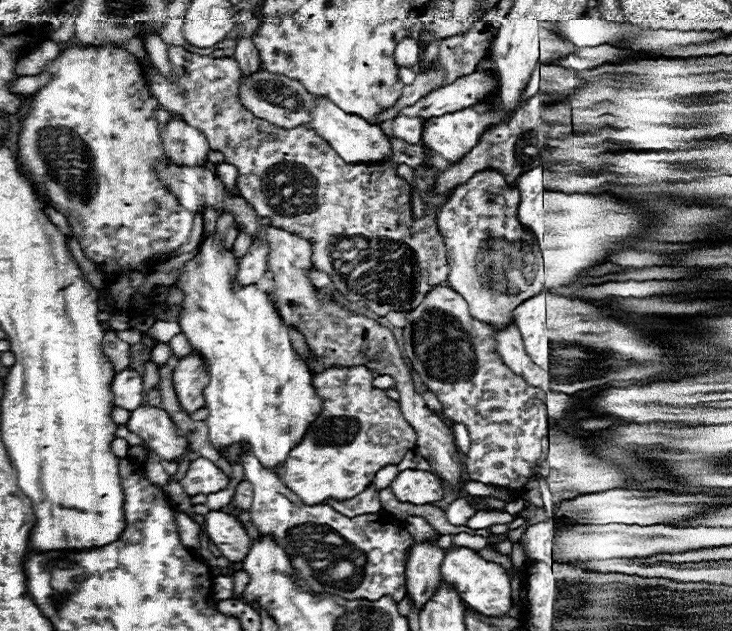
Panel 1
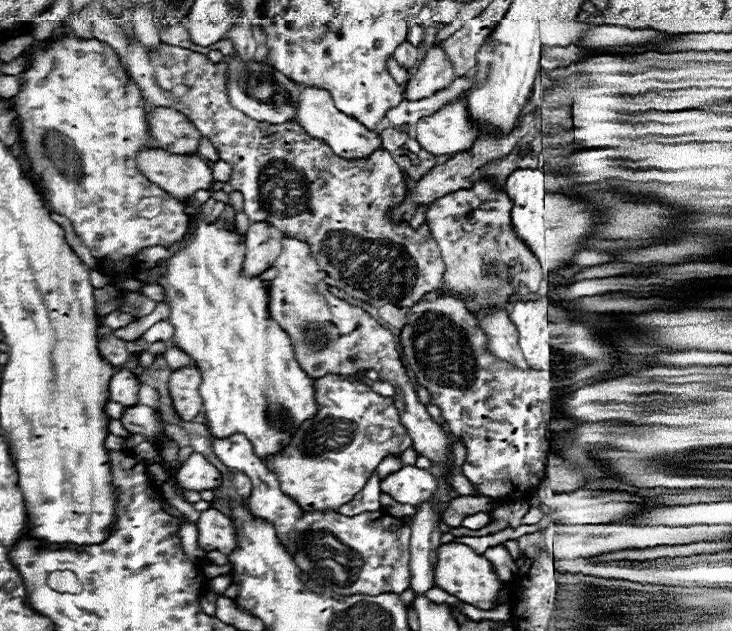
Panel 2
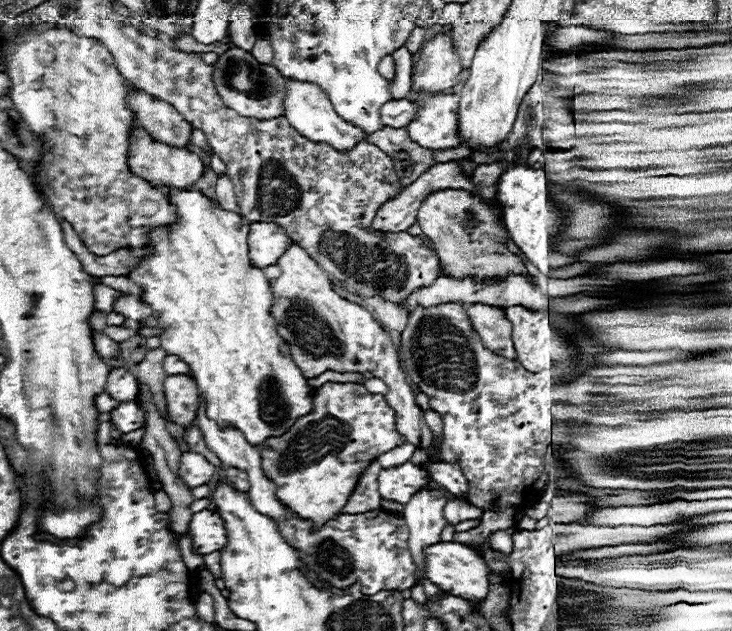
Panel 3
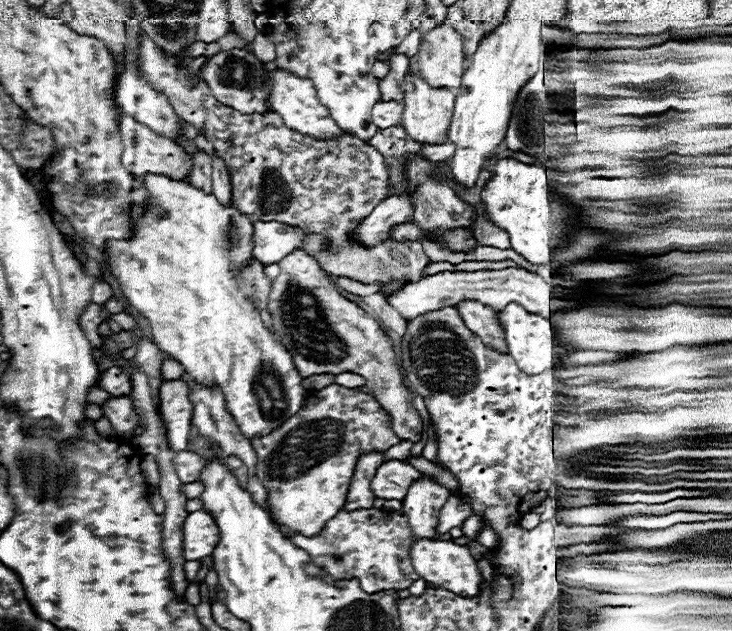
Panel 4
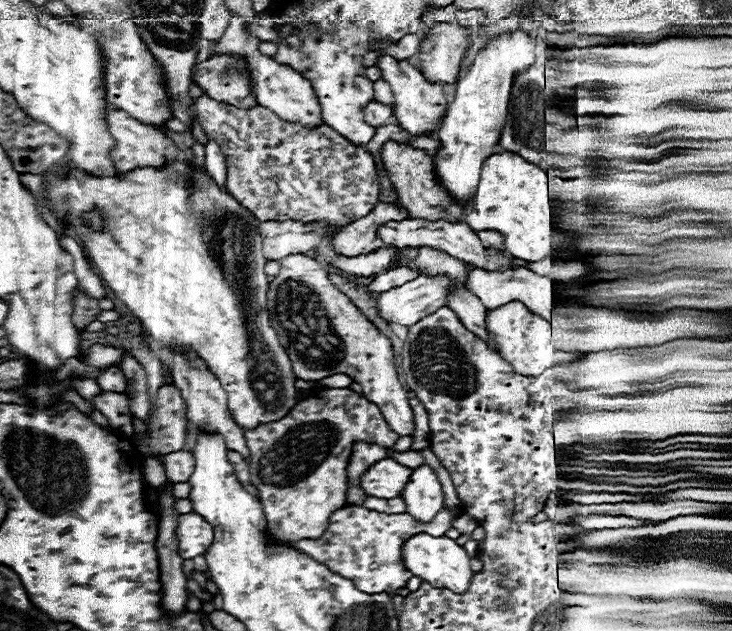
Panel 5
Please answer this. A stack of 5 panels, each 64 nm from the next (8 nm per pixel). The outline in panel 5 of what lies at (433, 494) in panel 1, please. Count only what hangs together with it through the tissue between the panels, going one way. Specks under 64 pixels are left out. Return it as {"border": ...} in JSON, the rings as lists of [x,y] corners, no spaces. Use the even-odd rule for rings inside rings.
{"border":[[[384,458],[376,462],[362,478],[362,488],[368,496],[376,498],[396,498],[402,496],[406,482],[410,480],[412,468],[392,460]]]}

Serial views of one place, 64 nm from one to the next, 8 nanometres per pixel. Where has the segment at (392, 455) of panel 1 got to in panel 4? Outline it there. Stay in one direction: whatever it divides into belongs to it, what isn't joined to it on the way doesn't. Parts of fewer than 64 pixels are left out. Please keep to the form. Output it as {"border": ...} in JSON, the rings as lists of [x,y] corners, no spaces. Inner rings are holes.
{"border":[[[330,384],[312,392],[308,404],[276,432],[252,440],[258,464],[256,474],[268,488],[270,516],[284,530],[316,536],[346,502],[356,462],[368,452],[386,452],[402,442],[392,430],[388,412],[360,388]]]}

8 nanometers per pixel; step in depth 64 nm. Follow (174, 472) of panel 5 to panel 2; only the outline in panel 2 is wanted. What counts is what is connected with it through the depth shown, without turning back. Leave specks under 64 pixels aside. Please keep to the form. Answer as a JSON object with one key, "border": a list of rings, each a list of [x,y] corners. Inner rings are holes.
{"border":[[[192,454],[184,466],[178,470],[178,482],[186,490],[202,492],[202,490],[216,490],[222,486],[222,474],[200,454]]]}

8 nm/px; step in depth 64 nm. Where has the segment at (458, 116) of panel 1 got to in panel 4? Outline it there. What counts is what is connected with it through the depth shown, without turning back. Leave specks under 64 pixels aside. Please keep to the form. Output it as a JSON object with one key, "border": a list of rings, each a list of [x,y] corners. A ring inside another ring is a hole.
{"border":[[[412,72],[408,74],[406,82],[402,84],[404,88],[404,114],[402,114],[402,128],[408,132],[408,136],[420,144],[444,144],[448,142],[448,128],[454,112],[454,92],[448,88],[430,88],[424,80],[414,76]]]}

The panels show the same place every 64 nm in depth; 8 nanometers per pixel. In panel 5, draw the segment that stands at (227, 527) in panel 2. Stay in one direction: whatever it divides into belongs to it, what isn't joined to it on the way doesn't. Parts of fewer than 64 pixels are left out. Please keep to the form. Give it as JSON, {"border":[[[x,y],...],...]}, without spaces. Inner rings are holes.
{"border":[[[196,512],[180,514],[176,536],[180,536],[180,556],[184,560],[202,556],[212,540],[214,540],[214,528]]]}

